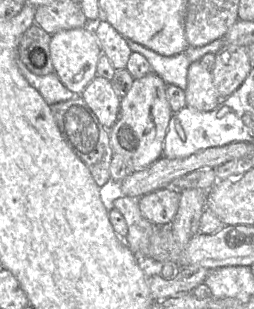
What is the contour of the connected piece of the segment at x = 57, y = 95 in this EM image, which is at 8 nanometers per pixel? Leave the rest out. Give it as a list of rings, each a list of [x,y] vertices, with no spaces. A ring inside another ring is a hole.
[[[17,55],[16,62],[21,74],[28,83],[41,94],[48,105],[64,102],[80,96],[69,90],[60,81],[56,73],[53,72],[45,76],[38,76],[27,69],[24,63],[20,60],[19,55]]]

